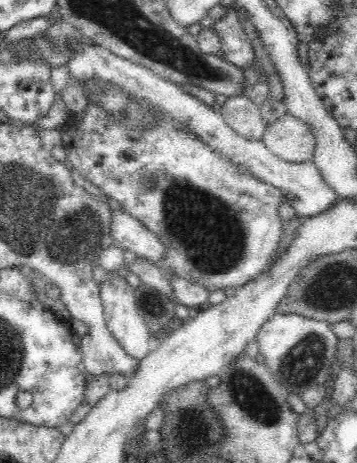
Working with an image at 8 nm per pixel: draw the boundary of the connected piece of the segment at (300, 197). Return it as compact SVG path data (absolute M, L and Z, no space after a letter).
M76 38L75 40L65 41L64 45L67 49L66 66L68 66L71 79L78 80L82 84L89 80L96 81L96 87L114 85L118 89L126 91L130 97L134 97L138 101L146 101L150 108L162 111L167 118L176 121L182 127L196 134L204 144L230 160L235 167L250 173L262 182L279 188L284 200L293 206L298 217L304 218L320 214L320 212L328 210L334 204L334 200L339 198L324 180L313 161L286 162L279 156L272 154L264 144L263 139L247 139L236 134L223 119L220 111L214 111L212 107L207 107L198 98L184 92L176 83L160 78L146 67L116 56L107 48L94 44L84 44Z

